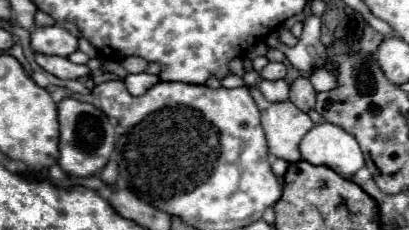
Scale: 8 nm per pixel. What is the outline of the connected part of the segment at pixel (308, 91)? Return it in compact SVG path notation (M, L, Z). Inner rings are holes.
M298 77L292 85L290 85L290 101L296 103L296 107L300 107L302 111L310 111L316 103L316 89L312 87L308 77Z

